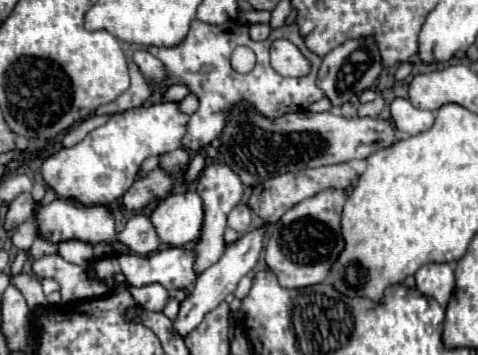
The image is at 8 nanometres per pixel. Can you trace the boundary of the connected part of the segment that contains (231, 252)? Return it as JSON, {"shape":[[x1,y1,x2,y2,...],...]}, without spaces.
{"shape":[[257,229,257,231,251,231,251,233,247,233,245,237,237,239,235,243,227,245,223,257,221,257,215,265,211,265,209,269,205,269,205,271,199,275,199,279,195,281,191,293,189,293,189,295,185,297,185,301,181,301,181,305,179,305,179,313,177,313,175,321,173,321,173,333,175,333,175,335,187,337,193,329,199,327,199,323,203,321,203,317,205,317,211,309,215,309,221,301,225,301,225,297,227,297,229,293,235,291,239,279,245,277,245,275,253,269,253,265,257,263,257,257,259,257,261,247,263,247,263,233,265,233,263,229]]}

